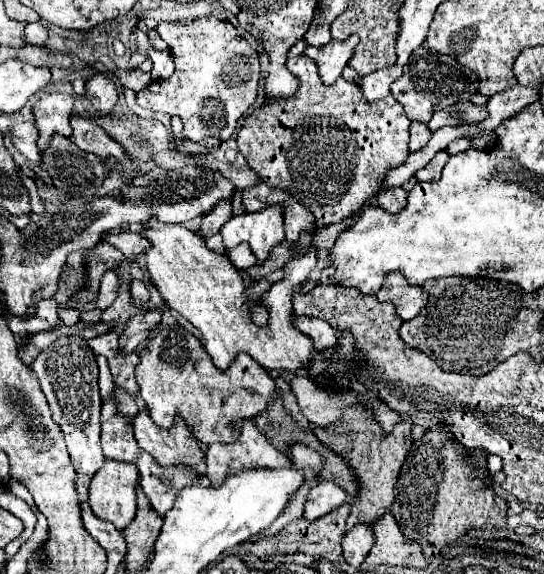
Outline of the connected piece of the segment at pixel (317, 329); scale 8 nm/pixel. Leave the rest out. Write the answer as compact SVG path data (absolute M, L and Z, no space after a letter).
M293 315L293 325L311 337L313 345L319 347L319 349L325 349L325 347L335 347L337 343L337 337L335 337L335 329L325 323L323 319L317 319L317 317L307 317L307 315Z

